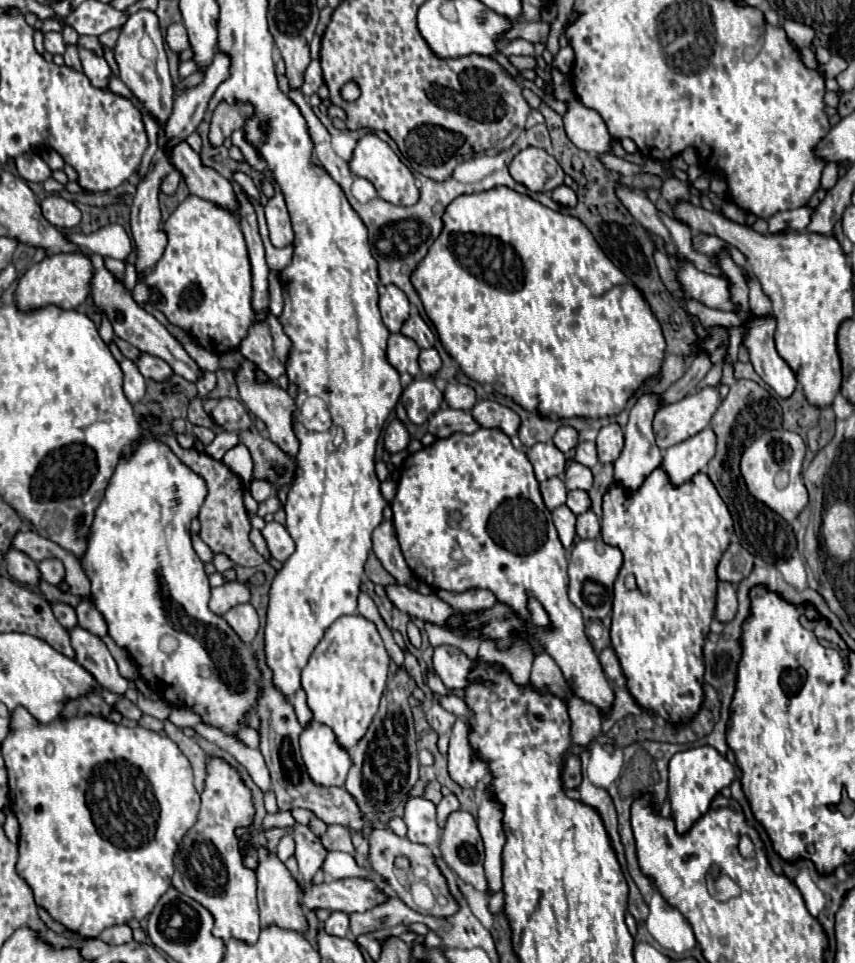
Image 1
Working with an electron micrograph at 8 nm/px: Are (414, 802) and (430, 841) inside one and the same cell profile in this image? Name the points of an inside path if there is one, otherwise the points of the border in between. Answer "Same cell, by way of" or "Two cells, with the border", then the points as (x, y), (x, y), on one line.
Same cell, by way of (423, 824), (430, 829)

